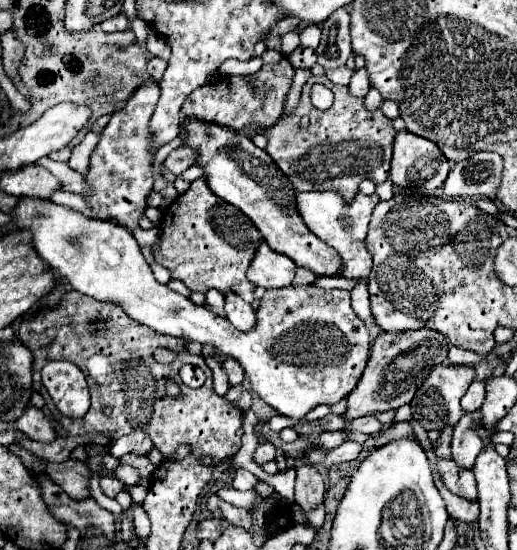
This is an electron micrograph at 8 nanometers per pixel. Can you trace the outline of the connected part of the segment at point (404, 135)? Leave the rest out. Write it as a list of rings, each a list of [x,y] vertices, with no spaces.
[[[402,130],[396,134],[394,158],[392,158],[392,170],[390,170],[390,180],[396,186],[422,188],[426,192],[434,192],[444,184],[448,172],[450,172],[450,162],[446,160],[446,156],[440,152],[440,148],[434,142],[420,138],[408,130]]]

